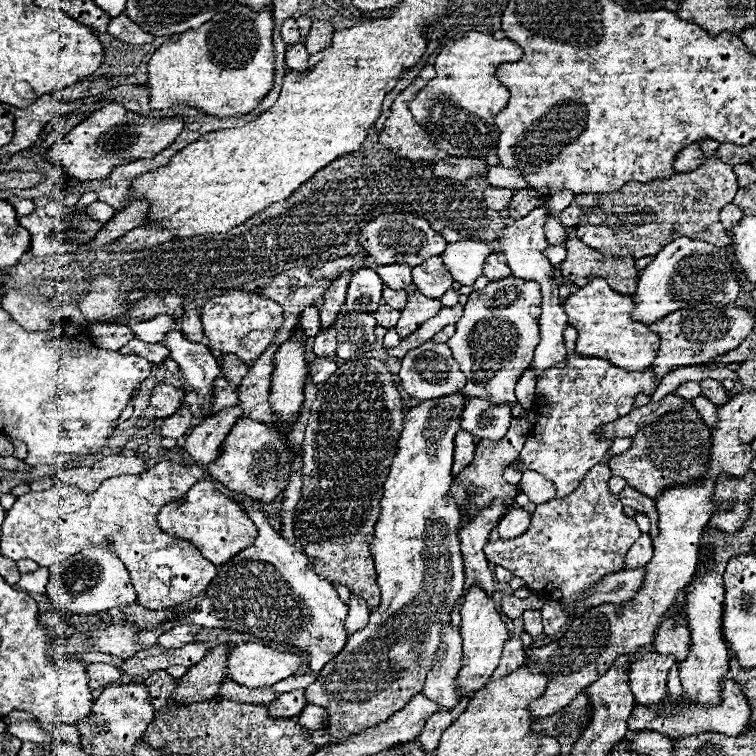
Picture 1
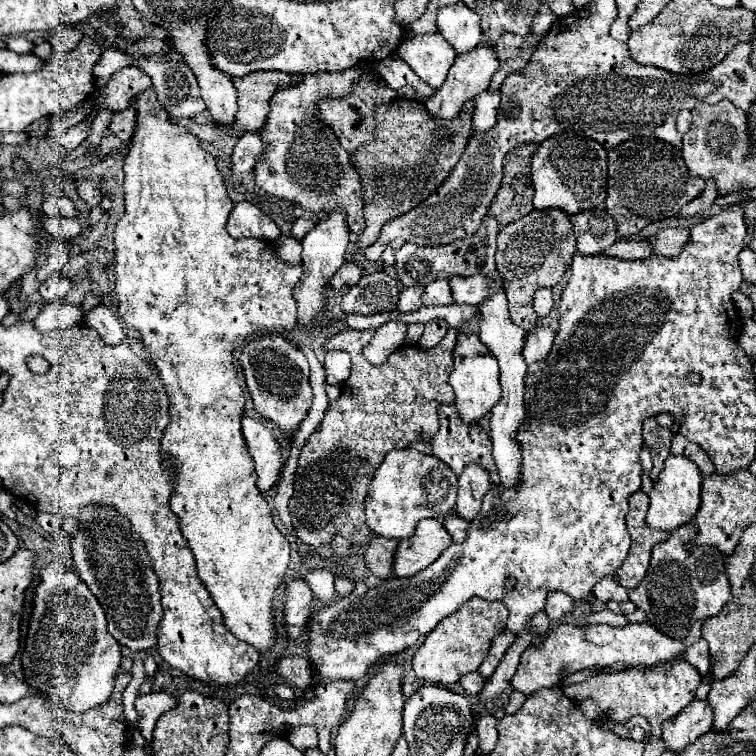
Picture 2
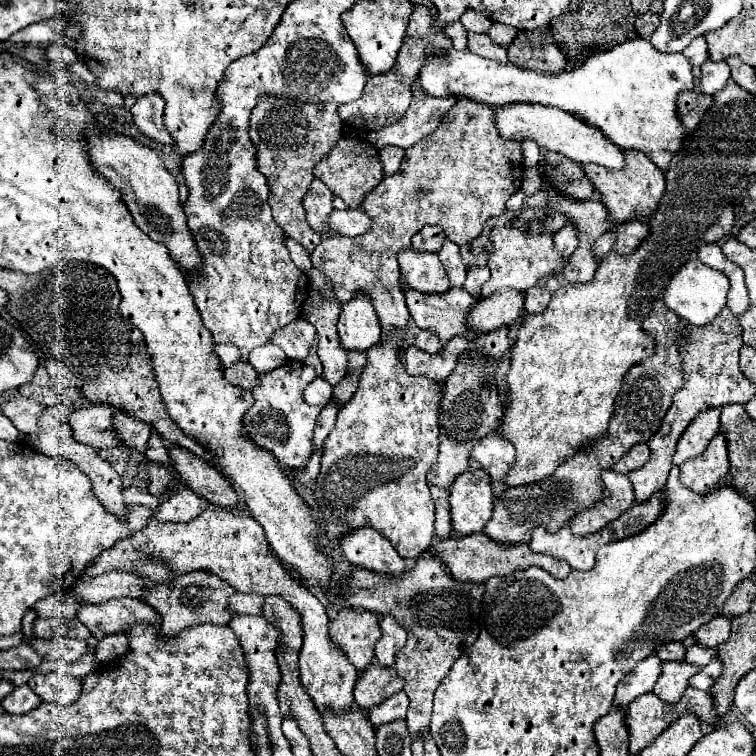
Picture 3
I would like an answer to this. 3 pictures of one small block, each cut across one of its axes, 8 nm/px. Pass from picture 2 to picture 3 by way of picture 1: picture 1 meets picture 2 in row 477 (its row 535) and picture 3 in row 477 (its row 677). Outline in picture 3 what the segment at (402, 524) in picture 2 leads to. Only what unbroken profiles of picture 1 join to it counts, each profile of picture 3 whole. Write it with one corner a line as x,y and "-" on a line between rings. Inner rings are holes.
394,332
390,340
382,340
368,350
368,364
360,376
360,384
352,400
338,412
334,430
324,440
322,468
314,484
316,500
326,518
328,546
344,536
344,532
360,526
372,526
382,532
402,558
418,558
434,540
435,505
430,498
426,474
436,464
438,454
438,408
442,402
442,386
426,376
410,376
398,358
404,332

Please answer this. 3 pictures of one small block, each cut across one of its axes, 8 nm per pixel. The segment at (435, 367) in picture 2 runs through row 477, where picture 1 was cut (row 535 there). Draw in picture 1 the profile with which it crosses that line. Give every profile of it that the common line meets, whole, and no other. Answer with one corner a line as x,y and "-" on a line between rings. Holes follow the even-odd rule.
360,358
360,360
348,360
342,362
340,368
334,372
334,376
330,376
330,380
326,384
320,386
320,392
312,404
312,412
310,412
310,420
306,424
306,438
302,444
302,478
304,478
304,486
302,486
302,498
300,504
296,508
296,516
294,516
294,536
300,540
304,554
308,554
316,566
316,572
324,578
328,578
334,584
342,584
346,588
350,588
350,592
354,596
364,598
364,602
368,604
370,612
376,610
380,606
380,590
376,584
376,570
374,570
374,560
370,556
370,540
374,536
374,524
378,522
380,516
380,498
382,498
382,488
384,488
384,480
388,478
388,468
396,456
396,448
398,448
398,438
402,432
402,424
404,424
404,404
402,404
402,396
398,392
398,386
392,378
394,374
390,374
388,366
378,360
378,358

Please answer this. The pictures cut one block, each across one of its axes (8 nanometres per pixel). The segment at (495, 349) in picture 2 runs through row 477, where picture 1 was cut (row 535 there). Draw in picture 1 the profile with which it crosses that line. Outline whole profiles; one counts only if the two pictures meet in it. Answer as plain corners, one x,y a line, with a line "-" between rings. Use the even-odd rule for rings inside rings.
512,508
506,516
500,518
496,530
502,540
512,540
520,534
524,534
530,526
530,514
524,512
522,508

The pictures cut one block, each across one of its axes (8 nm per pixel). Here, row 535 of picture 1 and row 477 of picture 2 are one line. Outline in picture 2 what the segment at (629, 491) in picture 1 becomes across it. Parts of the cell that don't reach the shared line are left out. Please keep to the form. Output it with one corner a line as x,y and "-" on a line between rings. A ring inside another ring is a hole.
648,418
643,422
642,431
644,444
650,449
653,468
650,470
650,478
656,480
664,465
664,460
670,455
671,441
674,433
668,428
659,426
655,418

